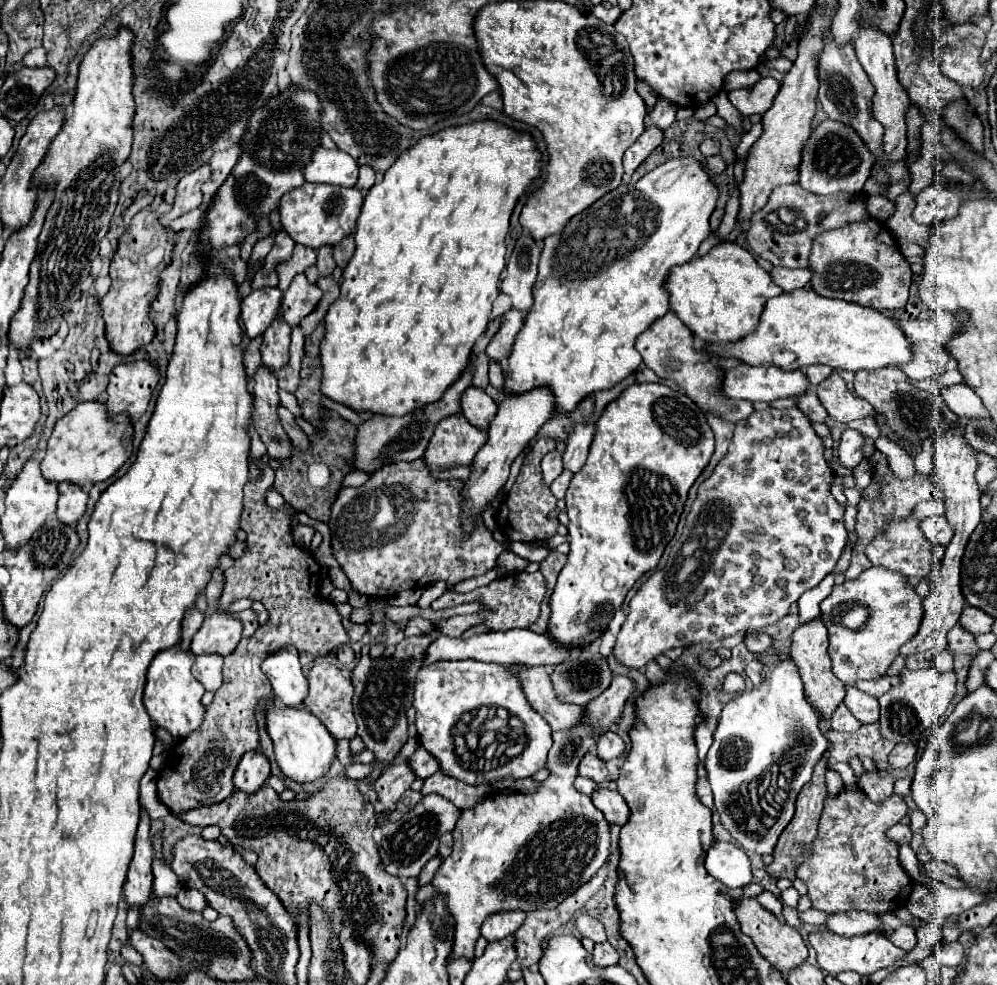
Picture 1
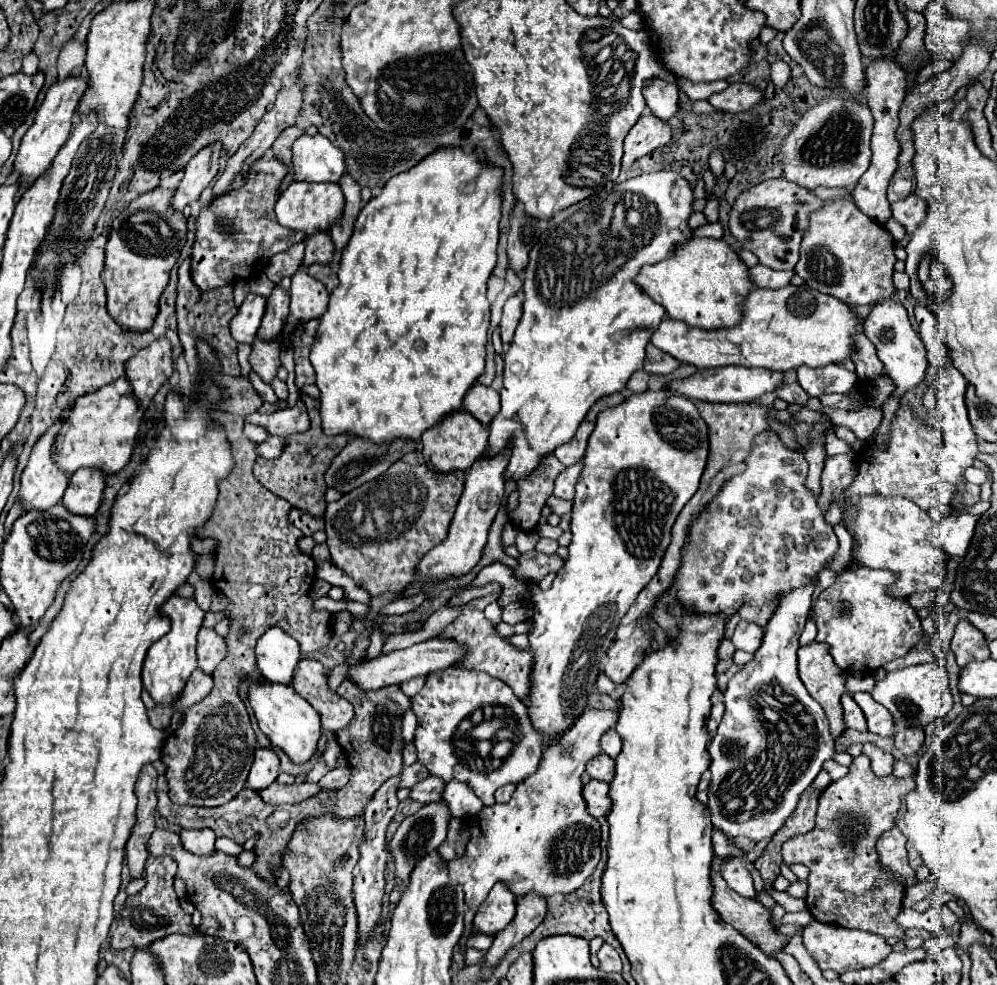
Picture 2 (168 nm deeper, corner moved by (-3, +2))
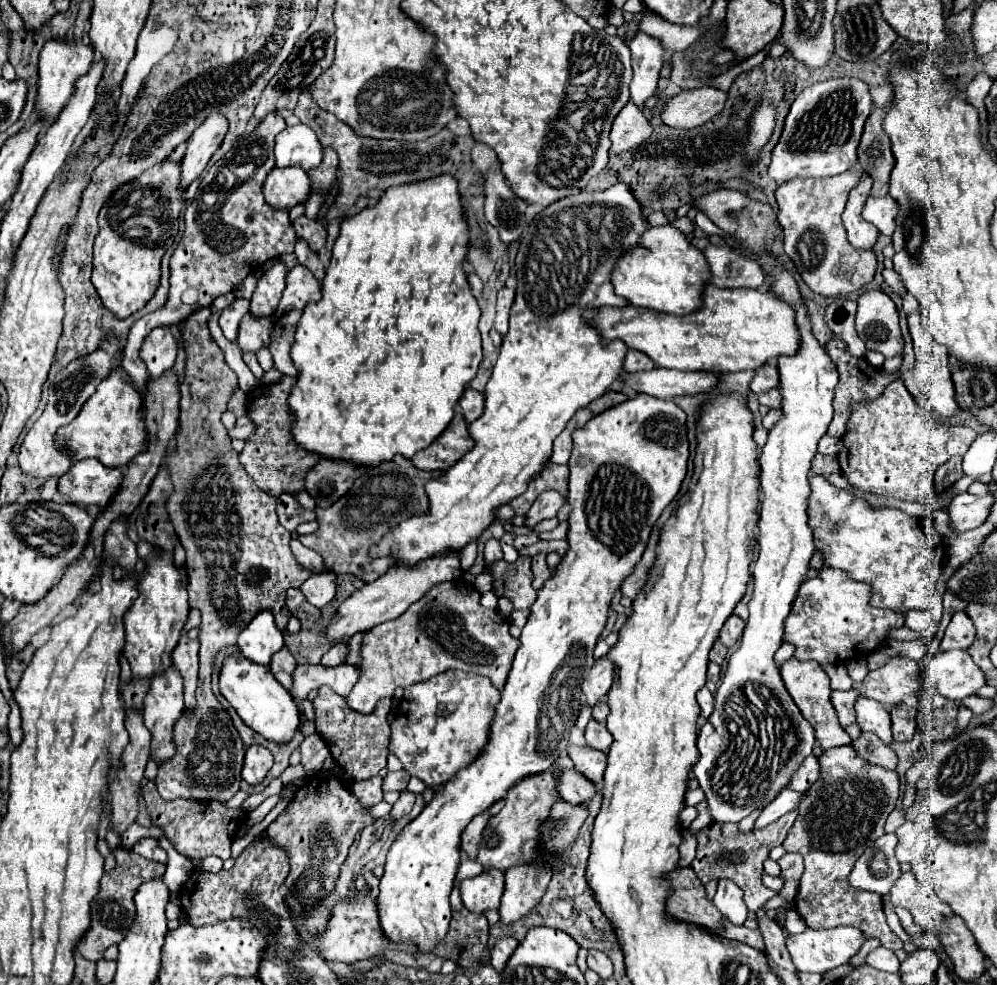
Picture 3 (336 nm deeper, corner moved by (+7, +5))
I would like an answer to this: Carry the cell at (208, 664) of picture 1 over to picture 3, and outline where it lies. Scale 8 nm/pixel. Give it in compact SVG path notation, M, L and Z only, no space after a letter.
M174 667L166 671L166 675L158 675L158 679L150 681L148 695L144 697L144 725L152 731L152 759L162 765L172 759L176 753L174 741L172 741L172 729L174 723L182 717L184 713L184 693L182 693L182 677Z

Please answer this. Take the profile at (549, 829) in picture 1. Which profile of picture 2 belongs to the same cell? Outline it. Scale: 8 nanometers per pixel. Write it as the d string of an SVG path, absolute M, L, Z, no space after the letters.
M586 708L568 730L564 730L544 748L544 760L540 762L540 770L528 776L526 780L518 782L518 788L510 802L484 806L476 816L470 818L470 840L466 844L466 852L462 858L448 862L448 872L450 878L458 880L458 884L464 888L466 906L472 912L480 908L480 904L496 882L506 884L516 898L528 892L536 892L544 898L550 898L554 894L576 892L592 876L592 870L596 870L596 864L602 856L602 834L600 822L588 814L588 804L582 796L584 784L580 776L586 768L586 762L600 754L600 738L618 722L618 714L618 708Z

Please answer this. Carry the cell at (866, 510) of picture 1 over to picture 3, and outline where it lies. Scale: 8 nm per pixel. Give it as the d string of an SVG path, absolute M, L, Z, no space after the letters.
M894 381L878 399L852 405L838 463L846 479L866 493L932 505L938 467L954 455L964 455L974 439L976 433L970 427L938 419L932 411L916 405L902 381Z

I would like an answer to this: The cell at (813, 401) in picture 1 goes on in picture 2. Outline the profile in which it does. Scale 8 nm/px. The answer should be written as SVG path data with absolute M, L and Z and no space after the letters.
M784 382L776 390L776 396L784 398L790 404L800 404L800 406L804 406L808 402L808 394L806 394L806 390L798 382Z

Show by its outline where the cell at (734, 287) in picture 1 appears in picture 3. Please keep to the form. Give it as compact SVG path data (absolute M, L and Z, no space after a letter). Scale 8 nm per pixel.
M672 225L648 227L638 243L626 249L614 263L610 281L616 295L630 301L634 307L646 307L670 315L688 315L702 305L702 287L710 271L702 257L702 251L690 245L690 241Z

